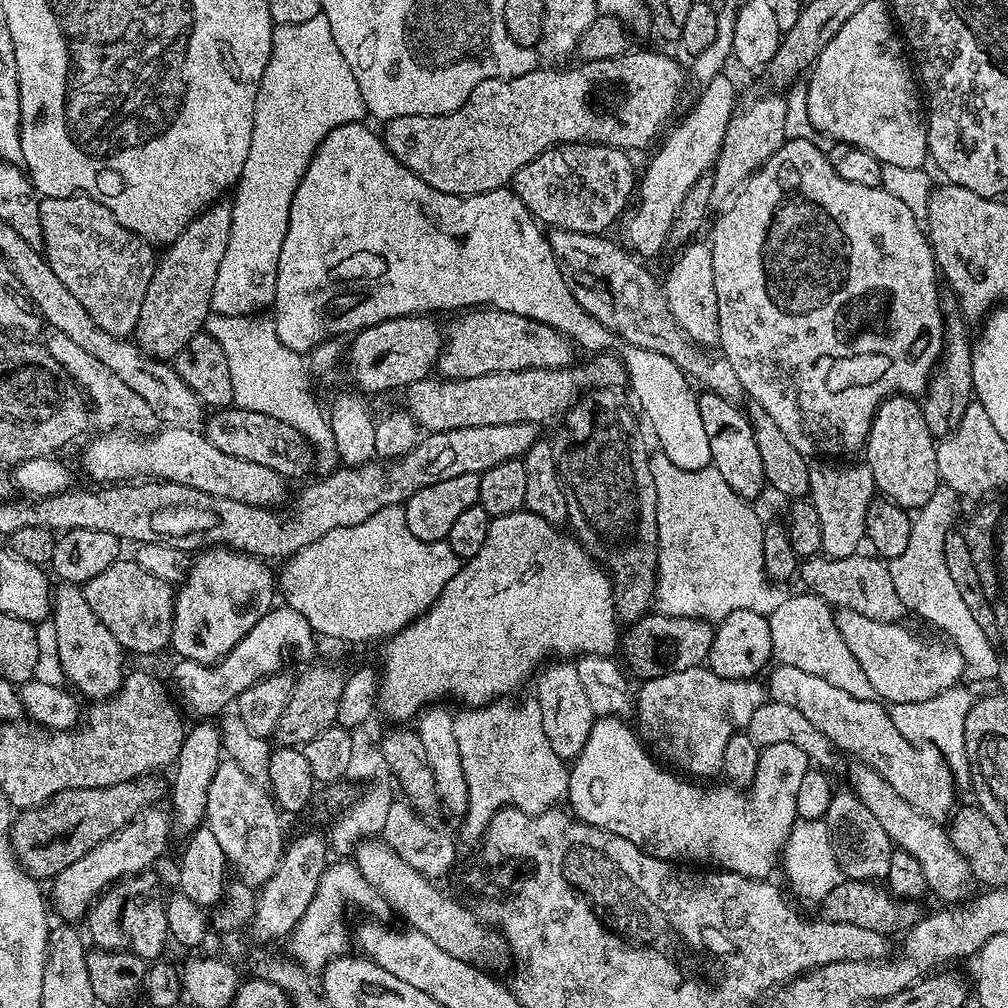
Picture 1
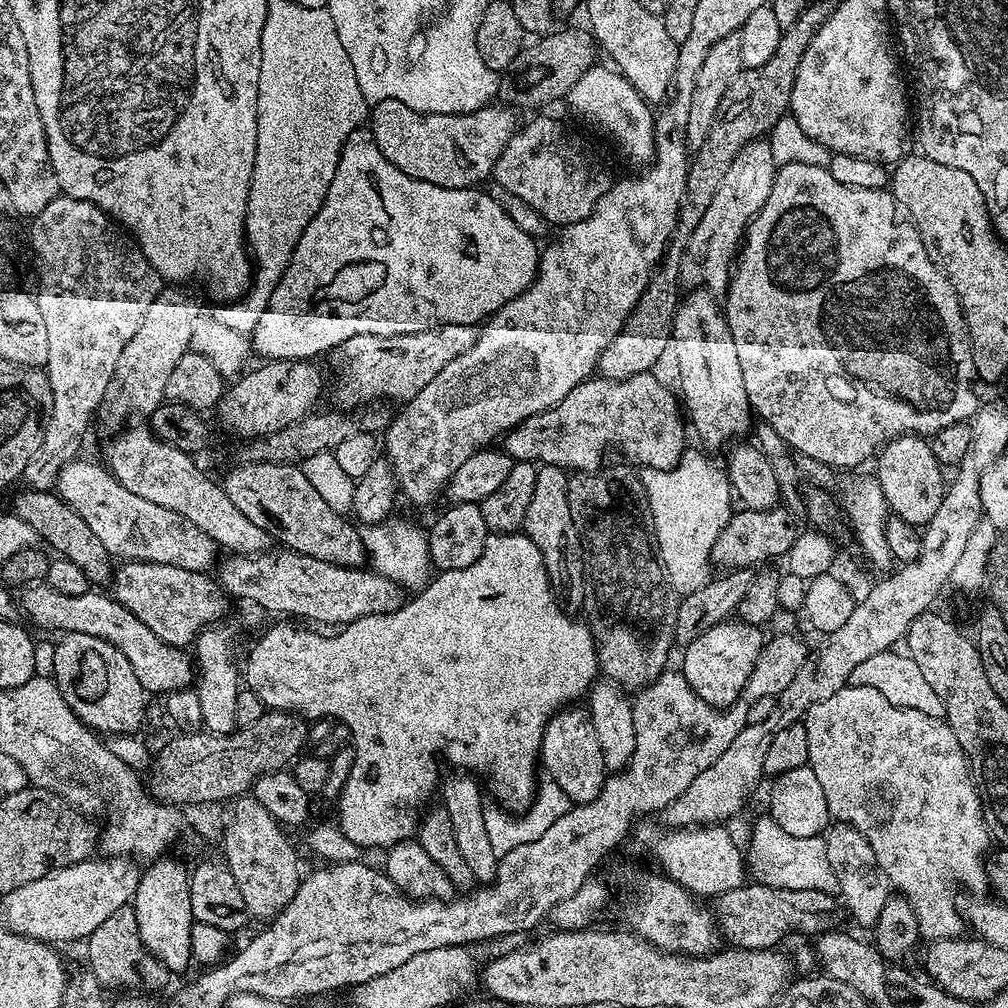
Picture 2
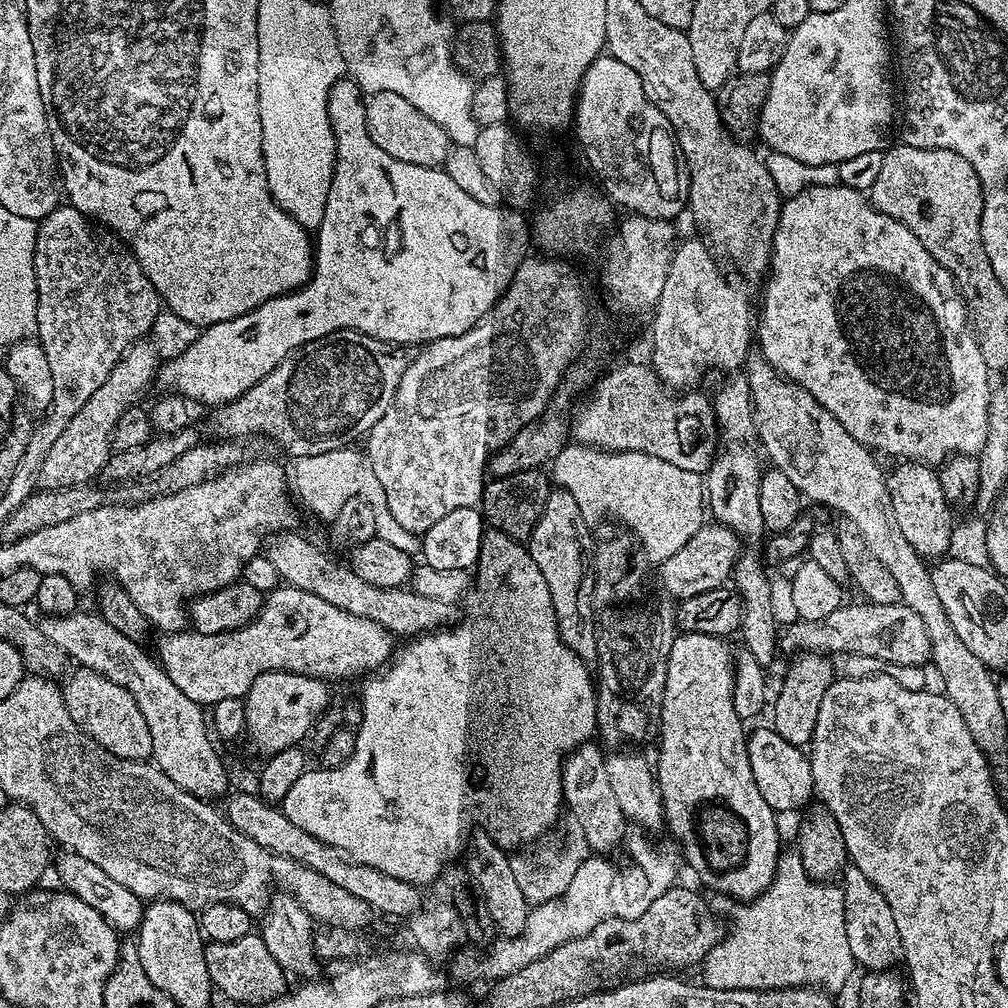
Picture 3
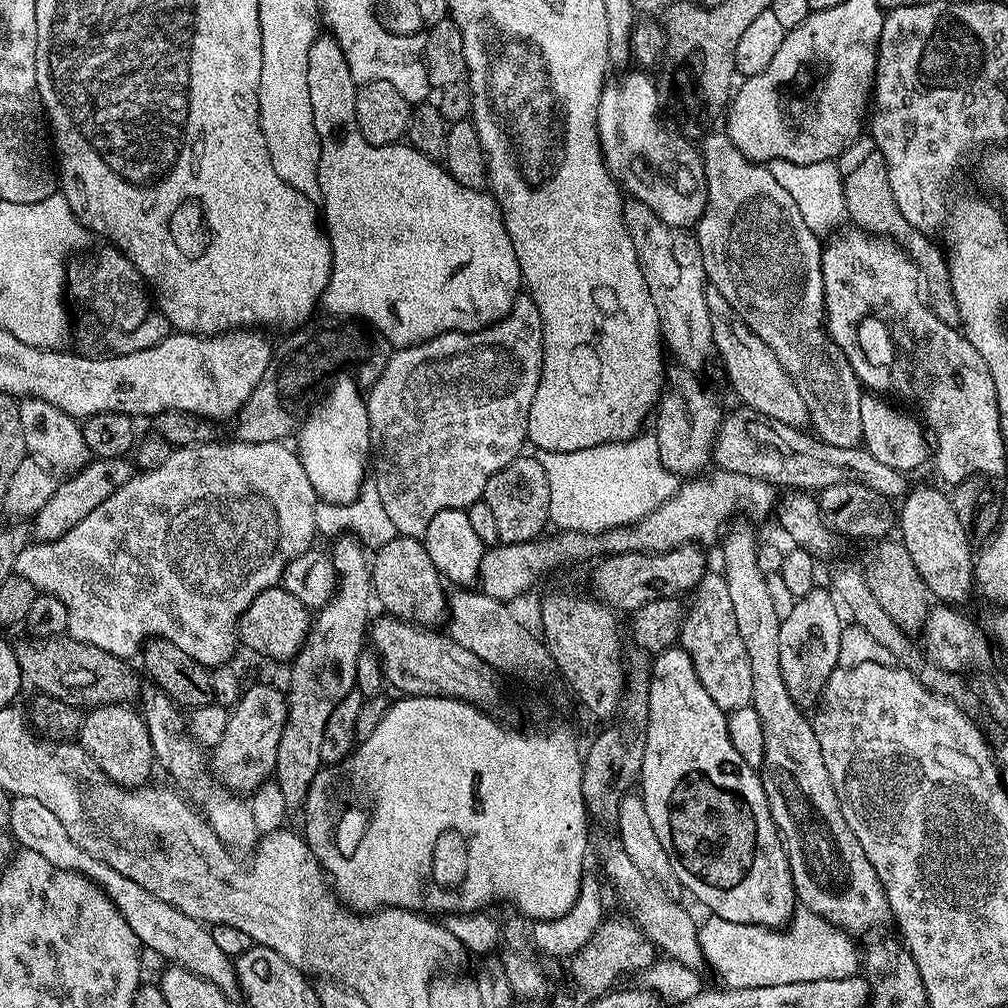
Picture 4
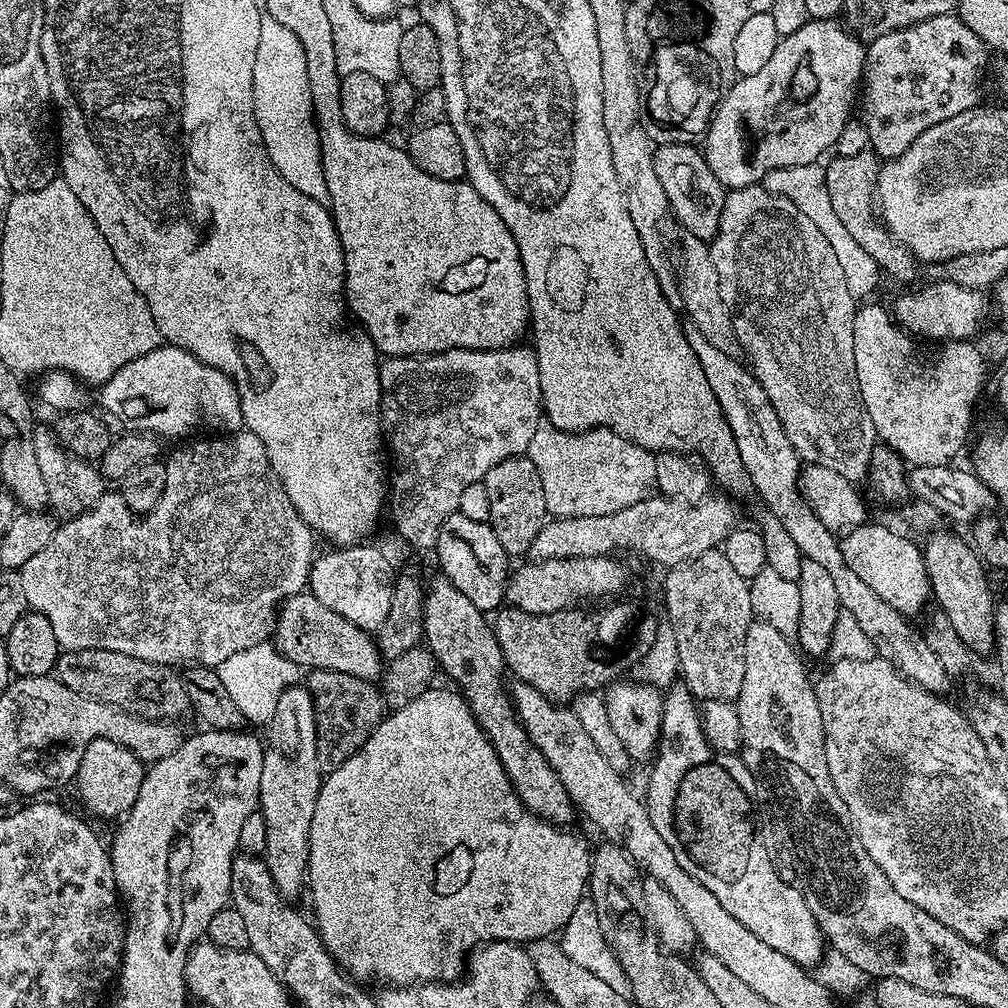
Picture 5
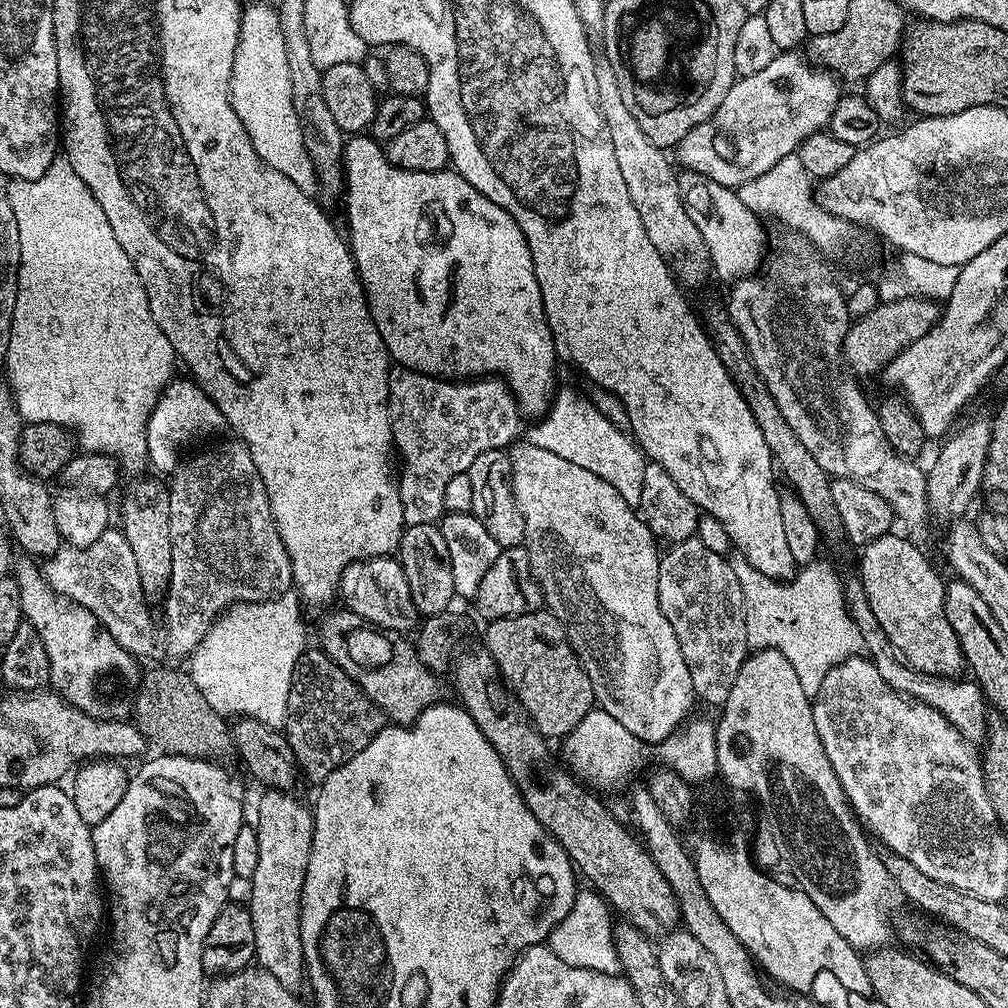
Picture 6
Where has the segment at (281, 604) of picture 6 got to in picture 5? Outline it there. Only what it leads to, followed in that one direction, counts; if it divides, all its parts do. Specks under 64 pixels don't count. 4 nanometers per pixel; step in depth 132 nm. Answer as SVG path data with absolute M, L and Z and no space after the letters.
M261 642L238 650L238 654L230 654L230 658L226 658L226 662L222 662L218 669L222 686L226 686L226 694L234 698L245 721L252 723L253 720L260 726L267 726L274 718L274 710L278 710L278 698L282 698L284 691L297 683L298 673L298 666L289 656L283 656L279 648L268 644Z

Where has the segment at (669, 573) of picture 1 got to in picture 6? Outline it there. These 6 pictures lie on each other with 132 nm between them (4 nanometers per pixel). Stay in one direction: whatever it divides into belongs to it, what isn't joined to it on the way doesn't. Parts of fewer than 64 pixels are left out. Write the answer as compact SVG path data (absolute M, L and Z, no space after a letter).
M557 387L547 412L533 424L536 425L529 430L527 440L531 447L550 450L550 454L558 454L558 458L566 458L574 462L574 466L582 466L582 470L598 474L598 478L610 482L610 486L614 486L628 504L639 505L642 478L646 478L649 461L635 439L621 425L602 414L591 398L583 396L576 388Z

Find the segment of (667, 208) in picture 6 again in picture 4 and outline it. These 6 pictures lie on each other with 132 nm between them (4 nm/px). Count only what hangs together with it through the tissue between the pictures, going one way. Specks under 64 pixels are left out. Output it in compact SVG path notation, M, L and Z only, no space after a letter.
M711 286L704 289L706 306L710 314L710 326L714 334L714 346L718 360L724 363L724 372L736 391L736 396L745 408L758 410L758 414L766 414L766 418L774 418L778 422L786 422L797 426L808 424L806 402L802 402L802 394L798 394L798 386L786 374L782 362L774 358L774 350L762 342L762 338L747 328L739 314Z

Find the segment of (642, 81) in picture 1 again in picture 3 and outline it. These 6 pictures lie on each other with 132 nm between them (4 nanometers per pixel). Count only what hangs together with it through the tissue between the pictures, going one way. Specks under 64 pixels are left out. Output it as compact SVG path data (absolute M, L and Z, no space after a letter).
M373 92L364 101L366 126L370 130L370 138L374 138L374 146L386 150L390 158L398 158L398 162L414 162L416 166L441 167L445 163L450 141L446 130L438 126L438 122L430 122L418 106L410 106L402 94L389 92Z

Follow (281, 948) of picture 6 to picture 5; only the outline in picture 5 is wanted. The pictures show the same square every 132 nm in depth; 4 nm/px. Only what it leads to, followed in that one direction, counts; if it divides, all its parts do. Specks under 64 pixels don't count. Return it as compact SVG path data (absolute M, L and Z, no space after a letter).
M293 686L278 698L278 710L266 726L268 740L263 741L262 778L258 793L258 810L266 818L266 850L263 861L268 865L274 886L288 902L306 888L310 821L322 783L316 749L315 703L307 687Z

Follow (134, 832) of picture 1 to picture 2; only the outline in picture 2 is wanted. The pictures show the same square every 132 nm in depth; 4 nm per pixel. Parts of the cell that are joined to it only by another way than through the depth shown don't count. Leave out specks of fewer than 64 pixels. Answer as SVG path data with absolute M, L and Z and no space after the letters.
M127 857L89 858L51 872L3 895L4 923L19 936L59 944L87 939L114 911L125 907L136 894L139 865Z

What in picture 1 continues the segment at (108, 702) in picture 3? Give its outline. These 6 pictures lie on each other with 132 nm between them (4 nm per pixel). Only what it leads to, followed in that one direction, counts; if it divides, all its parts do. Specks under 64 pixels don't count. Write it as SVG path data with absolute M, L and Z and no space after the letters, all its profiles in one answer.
M63 582L55 585L50 620L55 624L57 630L58 658L61 670L64 671L65 681L81 697L89 696L89 701L113 697L124 683L126 653L120 647L118 638L114 638L114 634L110 634L110 630L106 630L106 626L102 626L98 614L94 614L94 610L90 610L81 585Z

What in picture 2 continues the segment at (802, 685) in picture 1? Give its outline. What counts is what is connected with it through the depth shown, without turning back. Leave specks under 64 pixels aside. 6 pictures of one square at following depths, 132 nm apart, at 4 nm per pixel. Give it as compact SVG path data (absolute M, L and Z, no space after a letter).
M851 685L838 690L838 694L830 694L823 702L810 706L810 710L802 721L806 734L808 735L808 763L807 767L818 774L818 782L822 785L822 791L826 794L826 806L829 817L841 824L854 826L870 842L870 850L874 850L874 858L878 858L878 866L886 874L889 885L899 895L905 896L914 906L914 918L918 920L918 930L925 941L943 940L945 938L956 938L965 931L966 920L956 909L956 896L952 891L956 884L969 888L972 892L980 892L989 887L988 874L985 868L986 857L989 855L990 833L988 823L984 817L984 806L980 802L980 789L977 788L975 780L972 779L972 765L966 758L962 746L958 746L958 738L954 738L954 730L950 730L948 721L941 717L931 717L921 710L899 708L892 705L889 698L884 698L877 689L870 686Z

